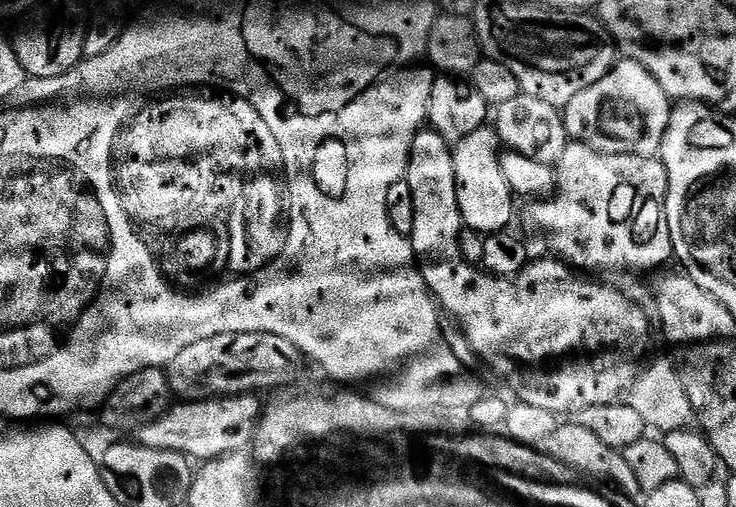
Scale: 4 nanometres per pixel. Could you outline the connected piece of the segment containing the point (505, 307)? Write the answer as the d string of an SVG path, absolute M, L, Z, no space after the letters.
M416 166L409 167L408 175L406 177L406 187L409 190L409 194L411 194L413 198L413 230L410 235L410 239L412 241L412 249L414 250L414 254L416 255L416 262L419 267L420 273L422 274L422 278L426 282L428 291L431 292L432 298L436 301L437 305L439 305L439 307L443 309L445 313L447 313L446 311L448 311L449 314L452 315L454 319L456 319L456 321L454 321L455 327L464 333L464 336L468 340L468 344L472 348L473 352L475 352L475 355L479 357L480 360L481 358L484 359L485 362L488 363L489 366L492 367L493 370L496 371L497 374L500 375L506 383L508 383L509 390L512 391L514 395L516 395L515 399L519 401L519 403L530 406L534 410L546 410L550 414L554 414L555 416L557 416L557 418L568 418L571 417L568 416L571 414L571 412L583 414L586 411L590 411L592 408L606 407L609 404L615 404L621 398L627 397L629 395L631 388L634 386L637 378L640 376L642 365L645 363L646 357L644 358L644 355L646 355L648 352L648 335L650 335L652 332L651 326L648 325L647 314L644 313L643 310L640 309L634 301L627 300L627 298L624 297L623 294L620 292L611 292L611 290L608 288L602 288L598 284L591 284L591 282L588 281L588 278L580 278L584 280L575 280L575 278L571 276L571 274L573 275L573 273L569 271L567 267L561 266L561 263L554 258L551 258L552 260L540 260L537 262L537 264L529 263L527 267L525 267L523 271L521 271L520 275L515 277L515 279L497 278L489 274L487 271L481 270L479 267L470 265L465 262L464 255L462 254L462 250L460 249L460 233L462 231L462 221L460 218L460 211L458 210L458 190L456 189L454 170L450 166L444 166L444 168L416 168Z

